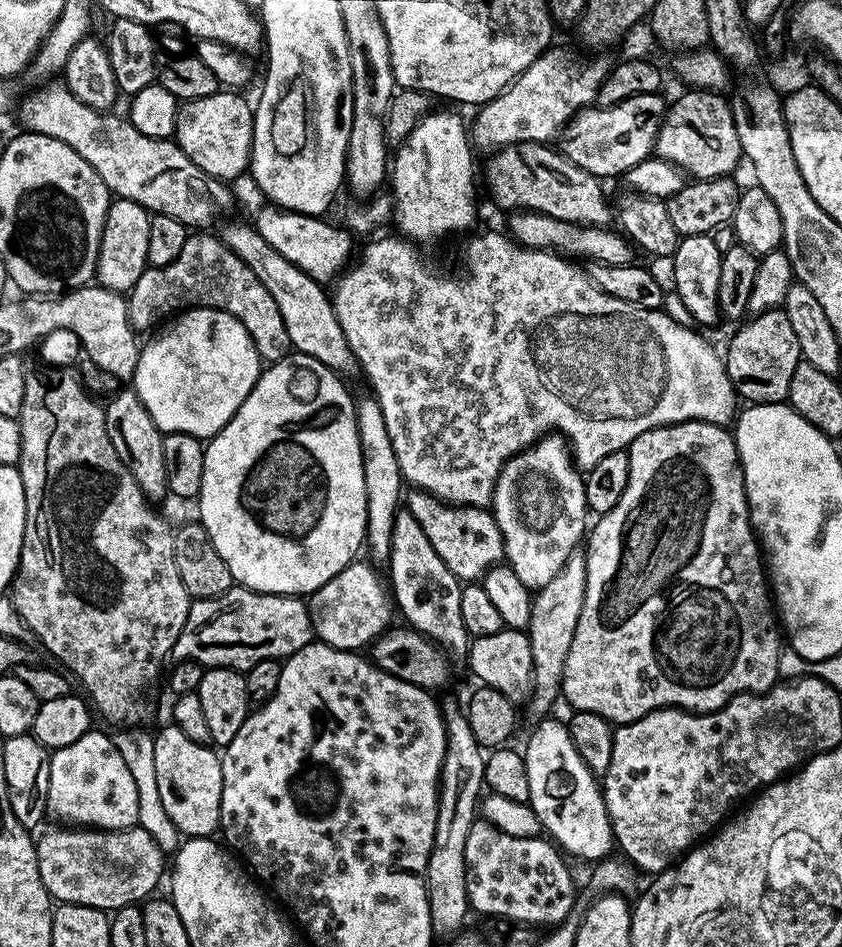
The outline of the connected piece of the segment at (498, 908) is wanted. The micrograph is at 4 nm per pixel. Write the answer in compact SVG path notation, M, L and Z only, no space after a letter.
M483 818L476 819L470 826L470 835L466 837L466 890L471 911L481 912L484 916L497 916L500 920L512 920L508 922L517 925L563 924L564 919L577 907L576 884L572 881L572 872L567 862L551 839L506 834L486 823Z

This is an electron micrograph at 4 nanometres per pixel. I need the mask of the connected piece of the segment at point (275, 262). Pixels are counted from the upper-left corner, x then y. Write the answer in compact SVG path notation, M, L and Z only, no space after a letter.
M236 220L219 229L218 235L230 250L234 250L234 254L238 254L238 258L242 258L242 262L246 262L246 266L250 266L250 270L254 270L254 278L270 290L270 298L274 298L278 305L282 322L286 322L286 334L295 351L313 356L337 374L357 371L356 355L346 342L346 334L342 334L342 326L334 314L325 285L298 270L294 262L286 262L286 258L282 258L282 254L278 254L278 250L274 250L274 246L270 246L270 242L266 242L251 223L243 224Z

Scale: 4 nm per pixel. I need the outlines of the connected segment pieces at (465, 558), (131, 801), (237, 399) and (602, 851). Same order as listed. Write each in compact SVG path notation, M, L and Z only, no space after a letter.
M412 490L406 496L406 511L414 514L418 526L430 538L430 546L446 562L450 574L462 582L480 582L485 572L504 560L504 539L498 522L488 508L468 508L464 504L445 504L434 494Z
M90 730L78 742L51 753L47 815L64 826L99 828L105 832L137 827L138 789L134 777L111 735L96 731Z
M189 308L169 319L156 334L156 340L141 347L131 387L161 433L215 436L242 406L262 371L246 326L217 308Z
M552 719L539 721L528 736L528 745L522 748L526 775L530 778L528 803L539 818L541 829L569 857L581 856L584 860L599 862L614 848L612 823L606 810L604 793L597 777L592 775L586 762L582 762L578 750L574 750L567 723L560 721L559 724Z

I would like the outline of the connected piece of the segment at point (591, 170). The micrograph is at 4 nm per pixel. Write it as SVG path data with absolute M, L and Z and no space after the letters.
M660 92L634 94L609 108L589 106L573 116L558 137L558 151L591 176L623 177L638 162L653 155L658 130L664 121L665 97Z

